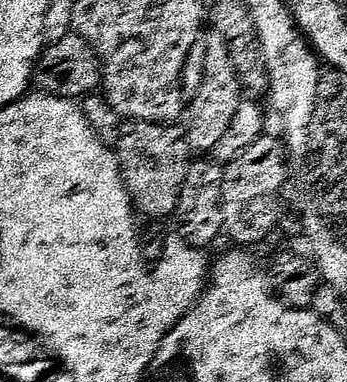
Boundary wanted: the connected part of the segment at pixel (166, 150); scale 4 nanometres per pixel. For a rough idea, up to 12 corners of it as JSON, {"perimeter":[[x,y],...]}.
{"perimeter":[[128,120],[114,149],[133,207],[171,219],[190,165],[180,124]]}

